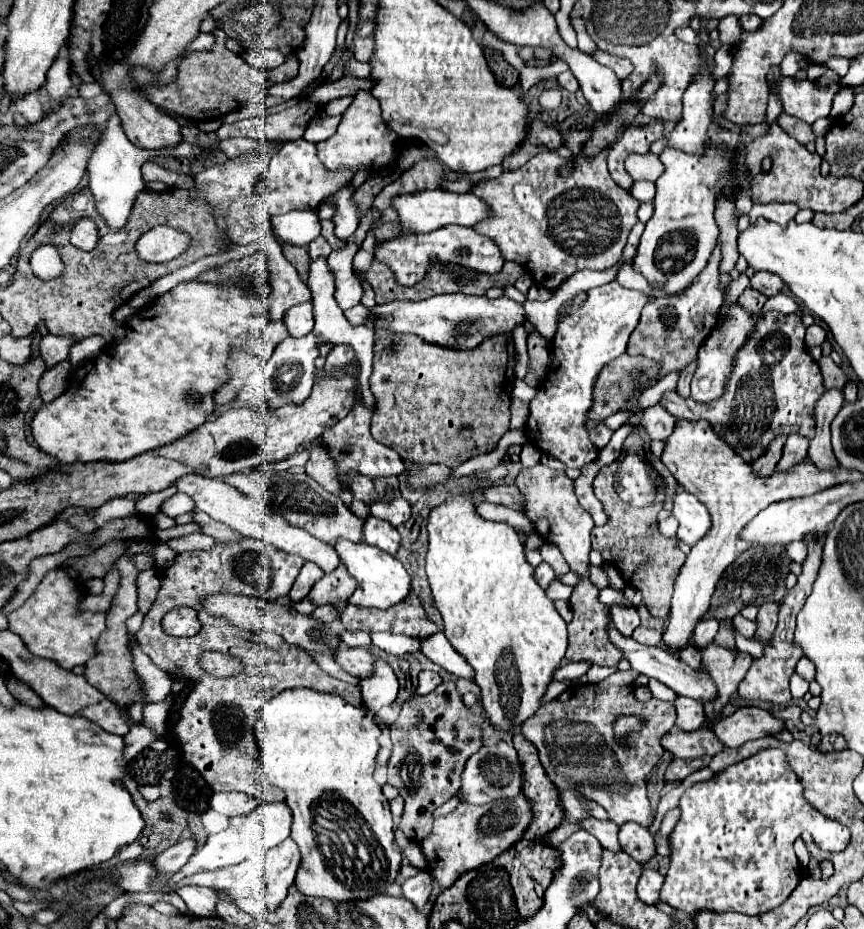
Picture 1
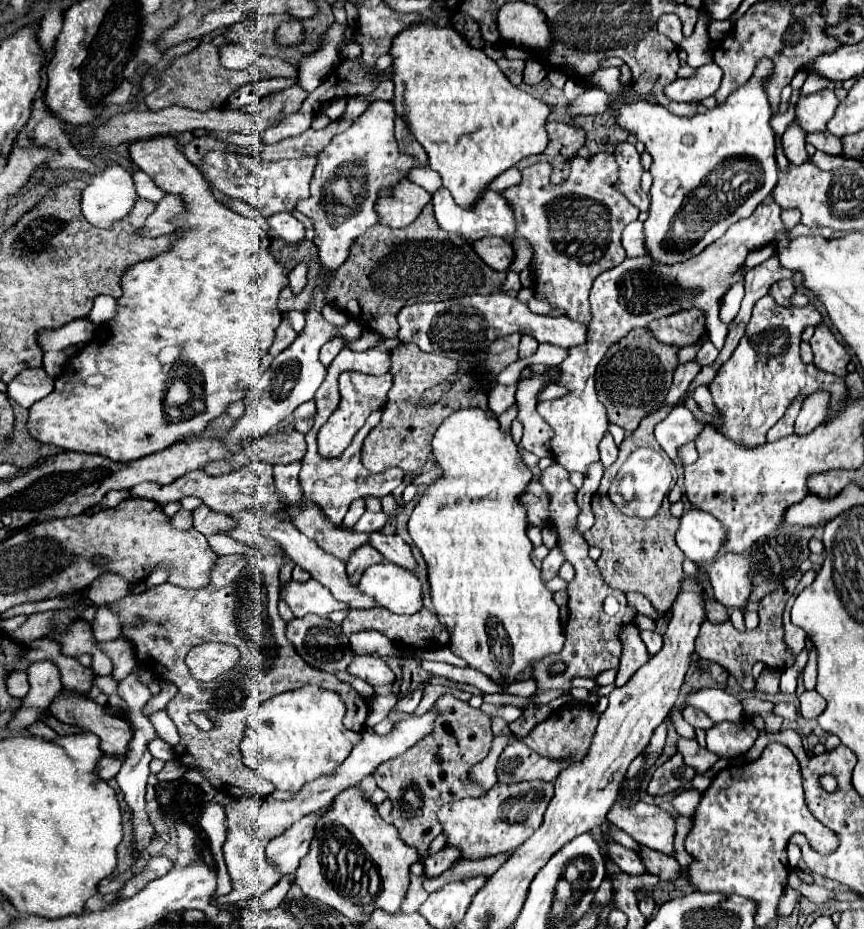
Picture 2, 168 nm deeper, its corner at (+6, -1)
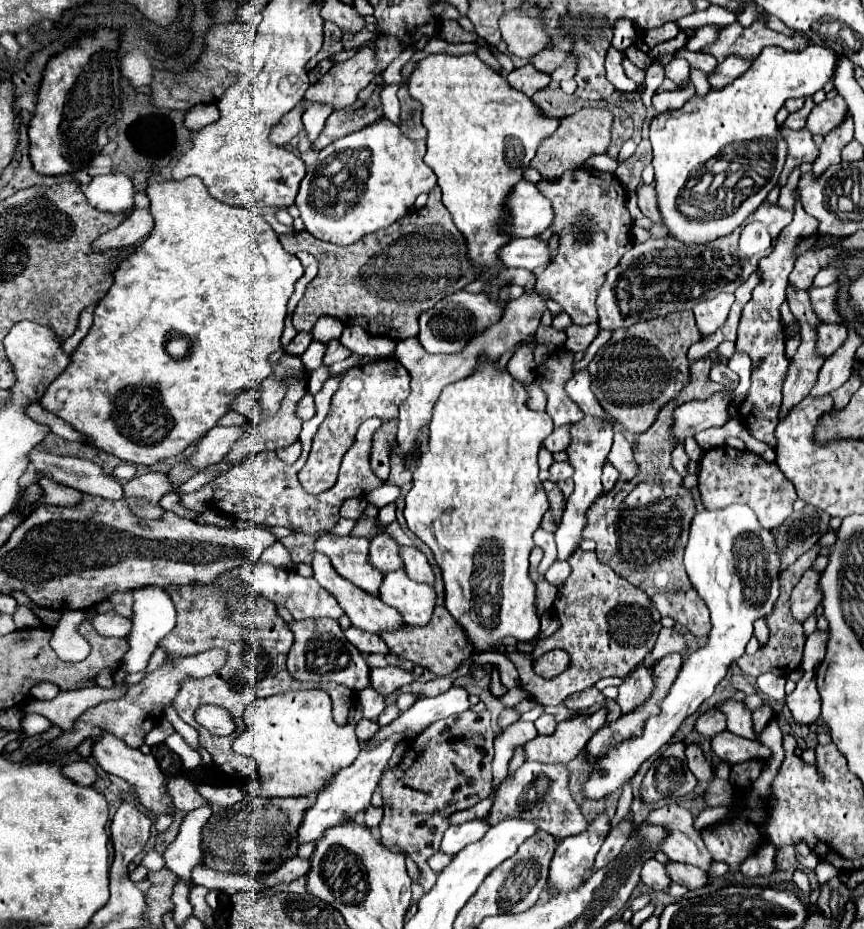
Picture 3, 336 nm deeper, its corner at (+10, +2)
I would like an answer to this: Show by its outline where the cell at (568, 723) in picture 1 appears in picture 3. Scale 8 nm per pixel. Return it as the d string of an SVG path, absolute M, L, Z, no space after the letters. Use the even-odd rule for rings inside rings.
M677 803L655 807L641 821L641 825L637 825L637 829L647 825L659 825L669 831L669 835L665 835L665 843L661 843L661 851L671 861L689 863L703 871L709 869L709 863L713 859L705 849L701 835L693 829L693 815L689 813L689 809Z

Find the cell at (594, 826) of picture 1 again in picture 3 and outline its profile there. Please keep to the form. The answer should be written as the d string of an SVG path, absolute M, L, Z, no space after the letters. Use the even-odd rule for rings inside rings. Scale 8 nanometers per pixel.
M649 859L643 863L641 881L643 881L643 885L647 885L649 889L655 889L655 891L665 891L671 883L671 879L665 873L663 863L659 863L657 859Z

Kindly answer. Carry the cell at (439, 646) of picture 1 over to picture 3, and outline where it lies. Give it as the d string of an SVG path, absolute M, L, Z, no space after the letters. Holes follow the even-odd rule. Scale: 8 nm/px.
M349 627L345 631L345 637L363 653L389 653L389 647L385 645L385 641L377 635L377 633L369 633L369 631L361 631L357 627Z

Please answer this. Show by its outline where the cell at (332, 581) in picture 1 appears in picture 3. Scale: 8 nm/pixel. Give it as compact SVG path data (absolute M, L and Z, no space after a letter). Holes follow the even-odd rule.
M377 535L371 539L369 547L369 565L387 573L393 569L401 569L399 561L399 545L389 535Z

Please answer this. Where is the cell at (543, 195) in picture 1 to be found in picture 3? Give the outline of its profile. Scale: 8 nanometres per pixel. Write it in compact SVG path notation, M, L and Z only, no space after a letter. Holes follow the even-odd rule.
M585 167L567 171L555 181L539 181L537 189L553 205L551 231L559 237L551 269L545 269L537 277L537 291L559 303L573 323L595 323L599 317L595 309L597 287L603 283L605 273L631 249L629 235L633 221L627 211L627 191L613 173Z

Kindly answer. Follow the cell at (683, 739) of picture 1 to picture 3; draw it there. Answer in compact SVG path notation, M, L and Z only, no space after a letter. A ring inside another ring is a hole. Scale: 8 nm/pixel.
M699 743L687 745L685 755L687 755L687 765L689 765L691 773L697 777L697 781L709 781L713 777L713 767L711 767L711 763L707 763L703 747Z

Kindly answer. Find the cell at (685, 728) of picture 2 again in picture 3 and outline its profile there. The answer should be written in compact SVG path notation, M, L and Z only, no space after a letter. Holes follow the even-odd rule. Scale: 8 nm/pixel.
M723 731L721 735L715 735L711 739L711 749L719 759L723 759L731 765L743 763L743 761L749 761L749 759L757 759L757 757L759 759L767 757L765 755L767 751L765 751L763 745L759 745L751 739L741 739L739 735L733 735L729 731Z

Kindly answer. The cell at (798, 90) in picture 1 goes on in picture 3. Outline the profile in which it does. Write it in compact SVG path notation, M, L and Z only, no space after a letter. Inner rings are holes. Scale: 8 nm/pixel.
M839 95L835 99L825 99L811 109L807 117L807 129L813 135L825 135L831 129L835 129L845 115L847 115L845 99L841 99Z

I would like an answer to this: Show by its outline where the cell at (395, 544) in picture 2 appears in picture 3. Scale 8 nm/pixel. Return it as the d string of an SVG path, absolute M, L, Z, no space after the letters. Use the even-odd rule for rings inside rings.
M399 545L399 555L401 555L401 561L403 561L405 573L407 573L413 581L433 585L433 571L431 571L431 567L429 567L429 563L427 563L427 557L425 557L419 549Z

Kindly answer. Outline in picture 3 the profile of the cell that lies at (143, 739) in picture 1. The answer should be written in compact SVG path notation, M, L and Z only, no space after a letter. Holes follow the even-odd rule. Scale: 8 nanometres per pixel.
M75 761L63 767L65 775L79 785L93 785L97 781L97 771L87 761Z

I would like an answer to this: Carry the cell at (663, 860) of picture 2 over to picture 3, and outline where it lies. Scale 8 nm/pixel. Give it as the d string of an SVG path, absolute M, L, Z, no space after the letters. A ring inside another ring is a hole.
M667 861L665 869L669 871L669 877L673 883L685 885L687 889L699 889L699 887L707 885L707 881L709 881L707 873L701 871L699 867L693 867L693 865L681 865L681 863Z

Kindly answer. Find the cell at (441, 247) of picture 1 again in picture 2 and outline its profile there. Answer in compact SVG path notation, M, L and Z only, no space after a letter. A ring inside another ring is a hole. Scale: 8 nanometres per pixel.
M485 238L485 242L475 242L473 248L493 270L509 270L515 258L513 244L507 238Z

